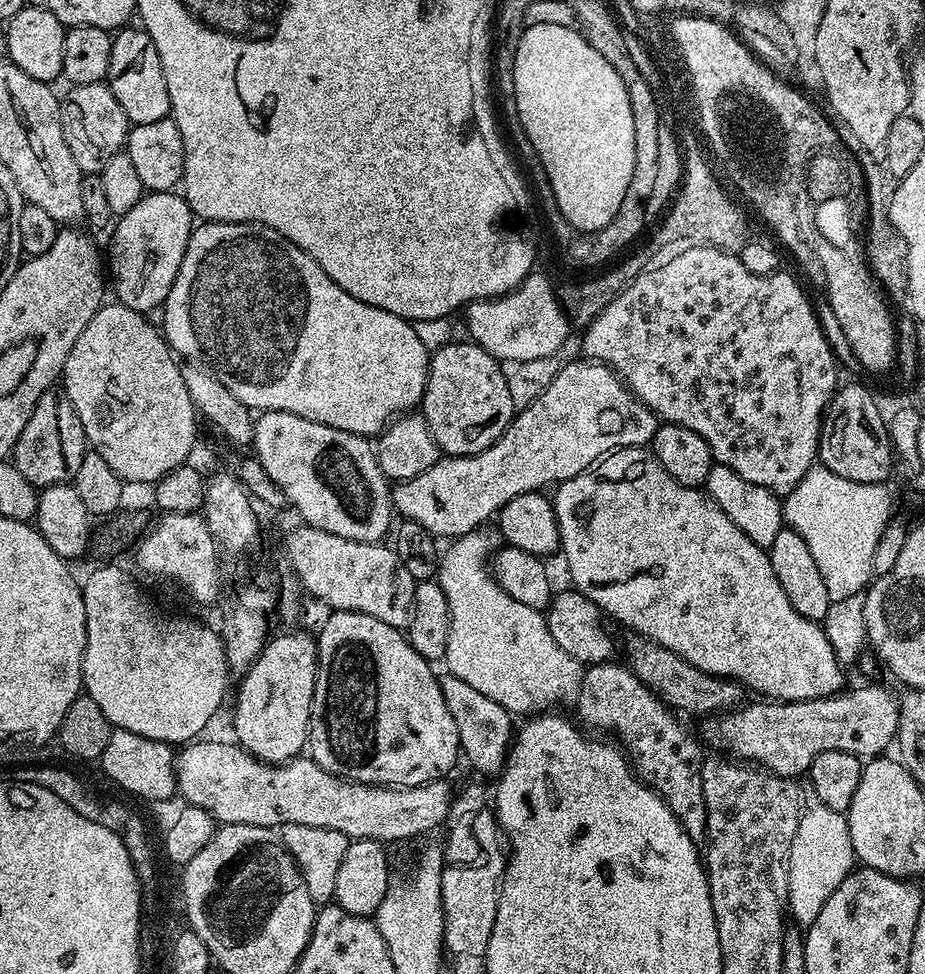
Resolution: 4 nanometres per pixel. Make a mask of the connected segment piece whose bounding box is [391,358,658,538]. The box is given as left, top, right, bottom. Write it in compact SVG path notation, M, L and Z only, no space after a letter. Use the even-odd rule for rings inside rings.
M579 358L573 364L565 363L561 367L560 372L557 374L553 381L550 382L545 388L545 392L538 394L536 398L529 405L519 409L516 415L512 417L508 428L501 434L500 437L491 444L486 450L482 450L473 456L444 456L434 462L434 466L424 468L422 474L417 476L409 476L401 479L400 485L391 489L392 506L397 513L400 512L405 521L412 521L418 523L419 526L425 528L426 532L433 537L440 538L440 536L448 536L447 538L455 538L464 536L468 532L475 532L484 524L488 519L495 517L501 508L506 506L506 502L510 502L514 498L518 498L518 494L526 494L527 492L538 492L547 489L547 484L551 486L558 486L563 480L574 478L578 474L582 474L587 468L591 468L593 464L597 463L601 458L608 455L609 452L615 452L617 448L639 448L641 446L651 445L652 439L658 427L658 418L654 413L645 406L645 404L637 398L633 392L621 382L619 376L616 375L612 369L601 364L591 358Z

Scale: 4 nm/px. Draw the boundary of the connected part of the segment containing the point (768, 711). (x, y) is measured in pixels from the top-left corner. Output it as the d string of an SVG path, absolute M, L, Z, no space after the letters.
M864 684L853 692L848 691L817 700L748 702L731 712L717 715L711 721L712 736L725 748L723 751L729 757L751 762L775 776L789 778L803 777L814 758L826 754L826 750L842 750L861 758L875 758L896 739L900 725L897 693L876 684Z

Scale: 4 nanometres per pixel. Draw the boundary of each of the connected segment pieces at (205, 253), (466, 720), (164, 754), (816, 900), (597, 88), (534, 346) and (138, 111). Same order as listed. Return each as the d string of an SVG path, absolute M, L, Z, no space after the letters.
M197 223L189 236L185 257L178 267L178 274L174 278L169 296L163 302L163 312L162 331L169 348L176 353L177 357L188 362L199 361L198 358L201 356L209 364L207 367L222 382L222 386L226 386L226 390L230 390L230 394L234 394L234 398L238 398L238 402L242 402L247 408L260 412L282 410L290 414L298 414L298 418L306 418L319 424L334 426L338 430L352 432L355 436L372 438L383 432L397 414L415 409L412 407L415 404L417 407L424 399L430 351L415 334L413 325L409 321L398 318L398 314L390 314L378 306L358 302L358 298L346 294L346 290L342 290L342 286L335 284L326 274L326 270L322 270L322 266L314 262L314 258L310 258L310 254L298 250L298 246L294 246L294 242L290 242L278 230L270 230L262 224Z
M450 671L439 677L442 698L446 698L446 710L450 710L450 718L454 718L454 726L458 726L458 738L463 759L469 760L484 776L499 777L508 759L510 741L514 736L513 713L507 712L498 702L486 698L474 686L462 682Z
M113 728L106 750L102 750L98 767L124 792L132 796L141 796L144 800L168 800L177 795L176 758L173 745L142 738L130 734L130 730Z
M812 798L803 805L798 830L794 834L794 842L790 846L788 859L788 894L786 908L801 926L811 924L822 906L826 906L826 898L842 886L846 876L854 871L857 863L854 846L850 842L850 826L845 813L830 810L822 801Z
M536 28L528 32L526 39L520 43L524 51L524 58L518 60L518 87L516 97L520 104L520 116L524 116L524 128L528 128L527 147L536 151L540 159L539 167L546 174L550 190L554 190L554 198L558 202L560 215L566 218L568 225L577 232L601 232L609 222L618 214L618 206L622 206L622 198L626 198L626 186L630 186L630 174L634 174L634 116L630 114L631 98L624 80L616 80L616 72L604 64L593 52L592 47L579 34L565 32L557 28Z
M539 270L529 272L524 282L513 292L494 300L476 300L463 313L471 343L482 346L494 359L505 362L525 362L555 356L568 340L570 320L552 293L552 284Z
M125 26L112 36L106 85L113 92L114 98L118 98L118 106L126 110L129 125L167 120L172 107L170 94L166 90L166 78L162 74L162 61L158 58L158 50L150 34L146 34L143 27L132 27Z

